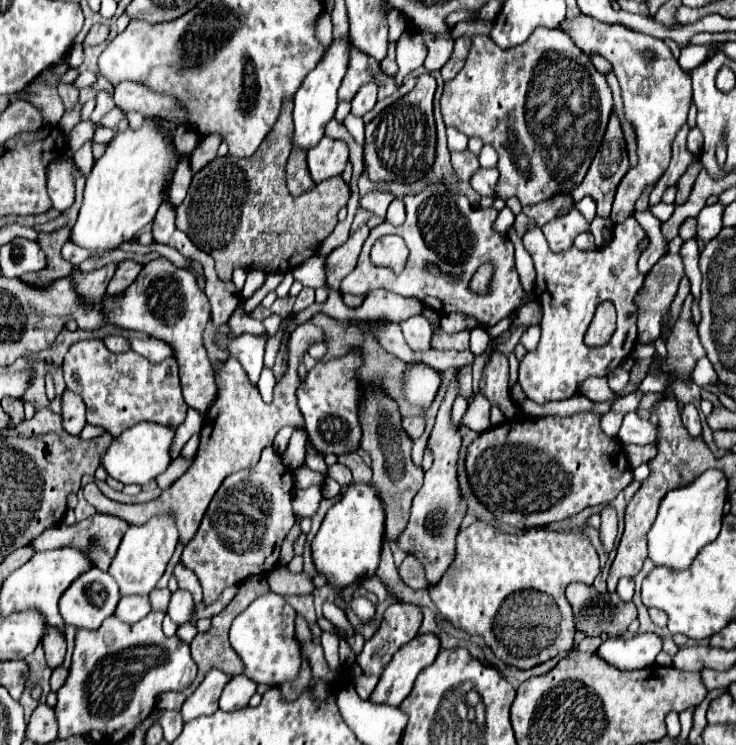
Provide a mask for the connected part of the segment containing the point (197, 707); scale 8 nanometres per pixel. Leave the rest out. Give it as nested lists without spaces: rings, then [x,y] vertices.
[[[212,669],[204,677],[204,681],[198,685],[198,689],[184,701],[184,705],[180,709],[182,719],[192,721],[200,715],[212,715],[218,709],[218,699],[220,699],[224,685],[228,683],[228,679],[230,677],[226,673]]]

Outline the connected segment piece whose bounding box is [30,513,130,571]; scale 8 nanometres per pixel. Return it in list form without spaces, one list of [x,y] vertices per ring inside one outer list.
[[[94,513],[92,517],[88,517],[88,519],[80,521],[80,523],[74,523],[74,525],[56,523],[56,525],[52,525],[52,527],[48,527],[42,535],[38,535],[36,539],[32,539],[30,547],[32,547],[36,553],[38,553],[38,551],[50,551],[50,549],[62,549],[62,547],[74,547],[74,549],[82,551],[82,553],[86,555],[86,559],[88,559],[94,567],[106,571],[108,565],[112,563],[114,555],[116,555],[116,549],[118,549],[118,545],[120,545],[120,539],[122,539],[122,535],[126,533],[128,527],[130,527],[130,525],[128,525],[124,519],[120,519],[120,517],[104,515],[104,513]]]

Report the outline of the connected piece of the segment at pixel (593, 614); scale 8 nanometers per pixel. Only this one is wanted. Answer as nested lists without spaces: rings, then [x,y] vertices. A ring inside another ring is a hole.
[[[570,583],[566,597],[576,613],[576,629],[586,635],[614,635],[620,637],[636,619],[636,605],[622,601],[616,593],[598,593],[584,583]]]

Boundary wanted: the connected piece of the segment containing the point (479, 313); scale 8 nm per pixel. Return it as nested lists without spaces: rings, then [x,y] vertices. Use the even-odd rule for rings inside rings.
[[[430,185],[420,195],[404,197],[406,203],[406,221],[400,227],[374,227],[364,241],[360,259],[356,269],[342,281],[340,293],[352,293],[352,295],[368,295],[376,289],[386,289],[404,297],[416,297],[430,309],[438,313],[450,313],[458,311],[464,315],[476,317],[484,325],[496,325],[500,319],[504,319],[512,309],[518,309],[525,304],[528,295],[523,290],[518,273],[515,268],[514,245],[506,235],[500,235],[492,231],[492,223],[496,219],[496,209],[484,209],[474,207],[464,195],[454,195],[446,191],[444,185]],[[396,233],[400,235],[408,249],[410,257],[400,275],[394,275],[394,279],[388,279],[388,267],[374,267],[370,263],[370,247],[374,241],[382,235]],[[432,261],[440,265],[444,271],[450,273],[462,273],[462,279],[458,283],[448,283],[444,277],[432,277],[424,271],[424,263]],[[488,261],[494,265],[494,275],[490,279],[486,293],[472,293],[468,289],[468,281],[476,273],[476,269]]]

